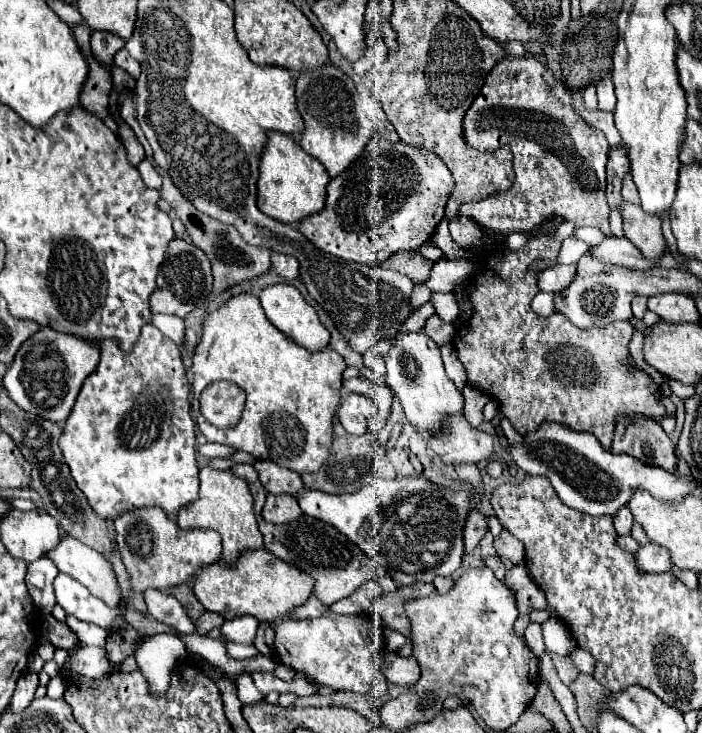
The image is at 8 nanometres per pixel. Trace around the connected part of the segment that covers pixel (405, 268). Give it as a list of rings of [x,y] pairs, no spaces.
[[[401,250],[401,252],[393,254],[391,258],[387,258],[385,262],[381,262],[381,266],[387,270],[401,272],[401,274],[409,276],[413,282],[421,284],[421,282],[425,282],[425,278],[429,278],[433,262],[429,262],[415,250]]]

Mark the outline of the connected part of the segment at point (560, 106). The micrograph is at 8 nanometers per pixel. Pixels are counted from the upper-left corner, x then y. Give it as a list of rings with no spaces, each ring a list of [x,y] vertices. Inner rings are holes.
[[[533,56],[525,58],[503,58],[485,78],[485,84],[479,96],[465,112],[463,120],[463,138],[467,146],[477,150],[495,150],[509,146],[513,154],[513,172],[515,180],[509,190],[489,194],[475,202],[465,202],[459,206],[459,214],[475,220],[479,226],[493,232],[531,232],[543,222],[549,222],[555,216],[571,220],[577,226],[595,226],[607,236],[613,236],[609,230],[609,206],[605,198],[605,164],[609,144],[601,130],[589,126],[571,106],[569,90],[559,82],[549,68],[537,62]]]

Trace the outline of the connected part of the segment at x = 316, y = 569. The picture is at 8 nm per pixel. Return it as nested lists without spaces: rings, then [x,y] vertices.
[[[237,464],[233,468],[237,476],[247,478],[247,484],[253,494],[253,510],[259,524],[259,530],[263,534],[263,546],[283,562],[293,564],[299,570],[305,570],[315,580],[313,596],[317,596],[323,604],[333,604],[337,600],[347,598],[353,590],[357,590],[365,580],[373,578],[377,574],[377,564],[373,558],[369,558],[361,548],[357,548],[353,542],[349,542],[343,534],[339,534],[333,526],[327,526],[325,522],[319,522],[317,518],[307,518],[305,514],[299,520],[287,522],[287,524],[269,524],[261,518],[261,506],[263,506],[263,486],[257,478],[257,472],[251,464]]]

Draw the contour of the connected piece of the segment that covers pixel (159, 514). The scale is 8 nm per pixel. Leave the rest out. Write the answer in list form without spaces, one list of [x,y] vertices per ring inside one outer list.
[[[157,506],[123,512],[113,518],[113,524],[117,532],[117,548],[129,572],[133,592],[183,584],[193,578],[199,566],[215,562],[221,556],[221,536],[215,530],[183,530]]]

